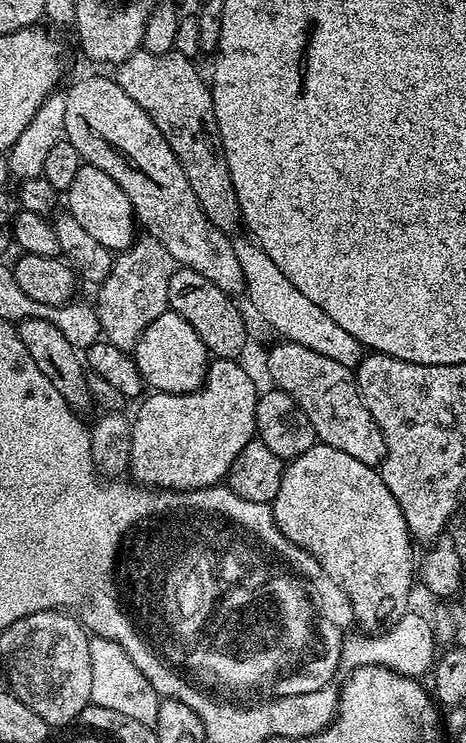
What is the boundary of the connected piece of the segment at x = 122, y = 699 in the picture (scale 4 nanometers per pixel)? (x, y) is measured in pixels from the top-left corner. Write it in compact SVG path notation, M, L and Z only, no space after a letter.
M93 635L90 639L90 694L92 703L115 710L116 713L126 714L135 721L155 725L158 718L162 698L146 682L146 674L134 666L134 658L122 650L116 640Z

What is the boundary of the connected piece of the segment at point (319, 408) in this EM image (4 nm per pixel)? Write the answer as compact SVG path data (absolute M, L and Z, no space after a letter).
M281 339L276 343L280 344L268 352L268 376L275 387L290 394L290 398L302 406L302 414L310 418L317 441L334 446L334 450L342 450L342 454L350 454L350 458L358 458L358 462L366 462L366 466L379 469L386 454L386 442L382 430L362 402L355 371L307 346L298 346L298 342Z

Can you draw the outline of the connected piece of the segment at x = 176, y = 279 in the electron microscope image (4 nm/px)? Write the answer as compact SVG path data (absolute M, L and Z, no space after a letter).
M177 267L168 279L167 307L177 312L194 330L206 346L206 350L217 360L236 360L248 344L248 328L244 325L244 316L227 292L218 290L210 278L198 274L198 270Z

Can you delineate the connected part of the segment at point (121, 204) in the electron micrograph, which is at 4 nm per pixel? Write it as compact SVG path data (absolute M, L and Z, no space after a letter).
M81 163L78 174L66 193L66 200L67 211L72 212L79 224L96 241L102 242L102 246L106 246L109 252L119 254L134 243L138 232L136 214L132 211L130 198L126 198L122 186L118 186L118 182L110 178L110 174L98 170L92 164Z

